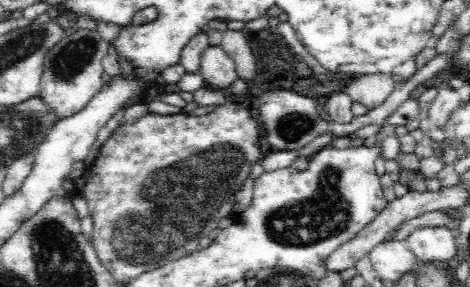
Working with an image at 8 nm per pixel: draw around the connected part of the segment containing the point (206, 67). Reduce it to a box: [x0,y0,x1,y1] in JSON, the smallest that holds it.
[198,46,238,89]

